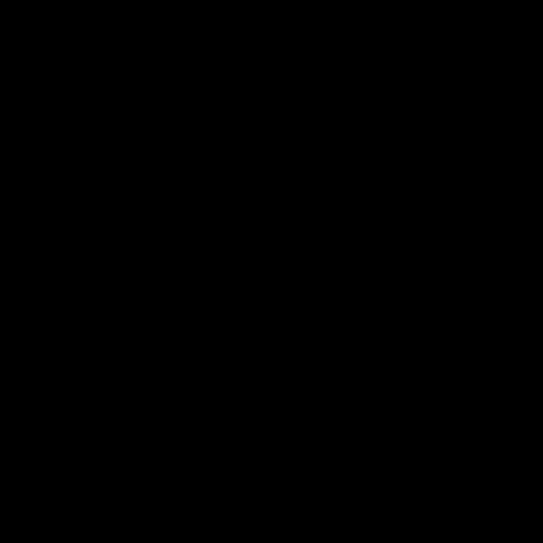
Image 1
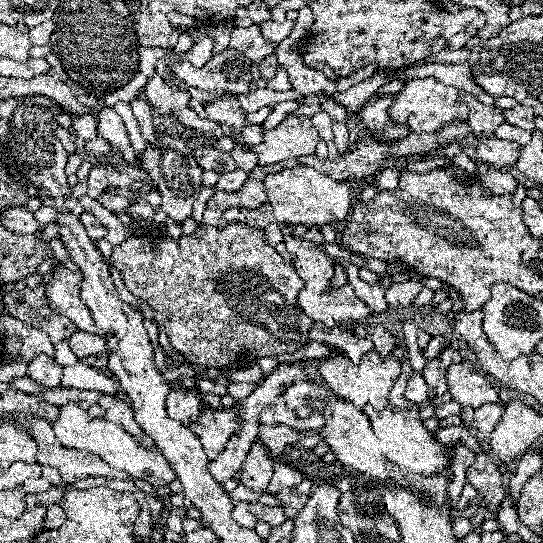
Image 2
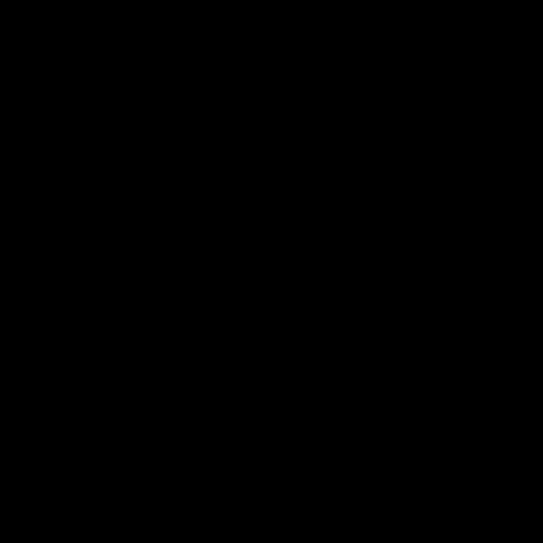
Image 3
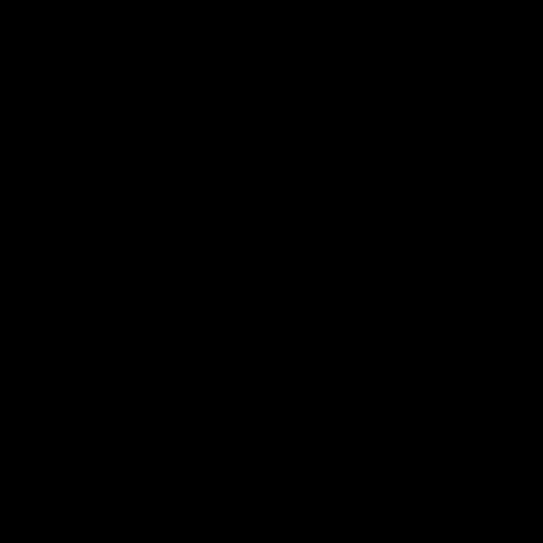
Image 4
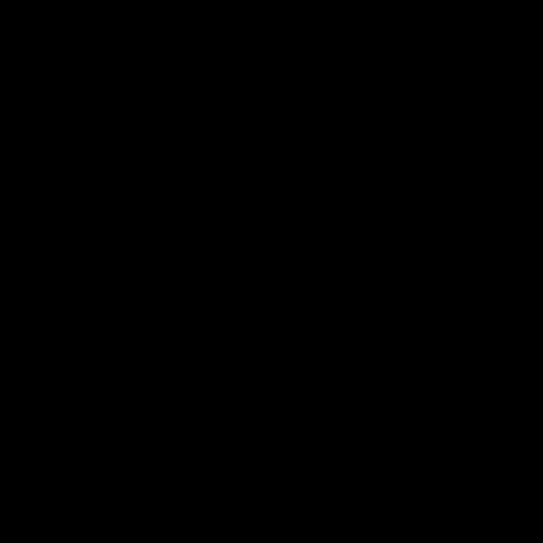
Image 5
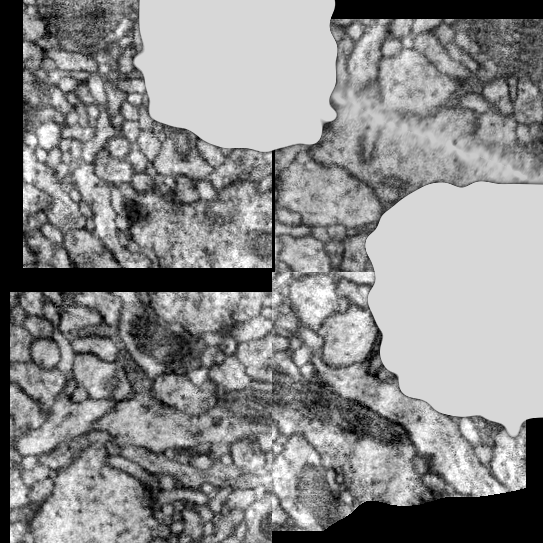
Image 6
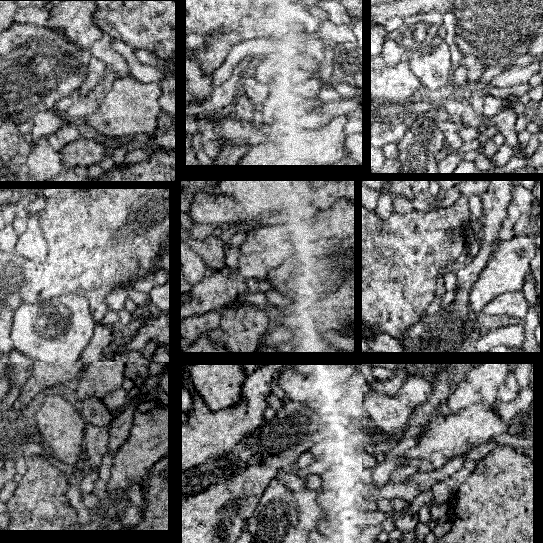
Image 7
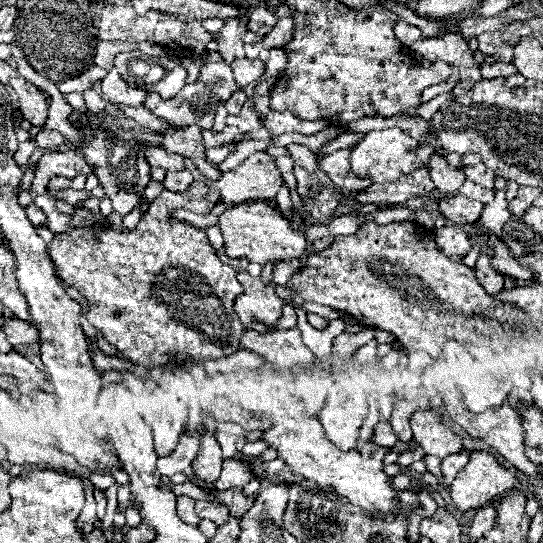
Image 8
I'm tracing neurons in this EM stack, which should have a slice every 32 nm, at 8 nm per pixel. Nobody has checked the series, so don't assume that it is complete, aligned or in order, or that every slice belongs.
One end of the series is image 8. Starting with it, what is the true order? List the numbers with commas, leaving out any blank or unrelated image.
8, 2, 7, 6

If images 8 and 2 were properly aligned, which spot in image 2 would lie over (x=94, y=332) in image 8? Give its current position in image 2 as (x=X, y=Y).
(x=160, y=337)

